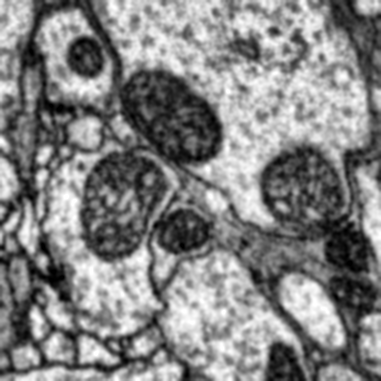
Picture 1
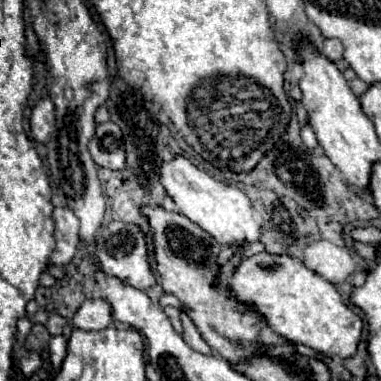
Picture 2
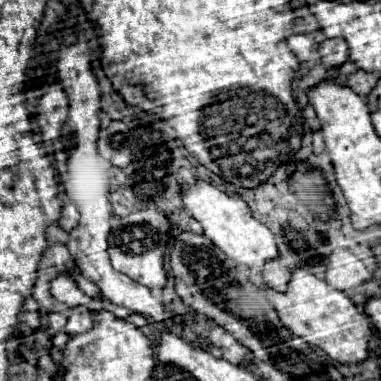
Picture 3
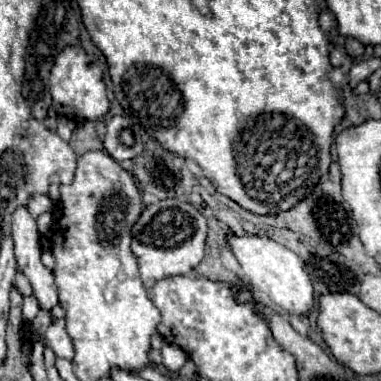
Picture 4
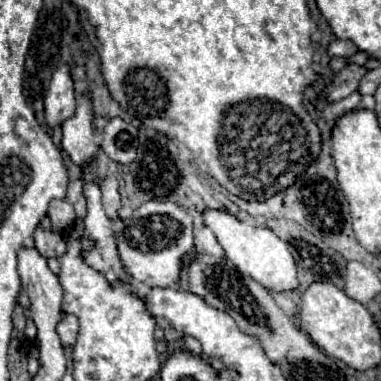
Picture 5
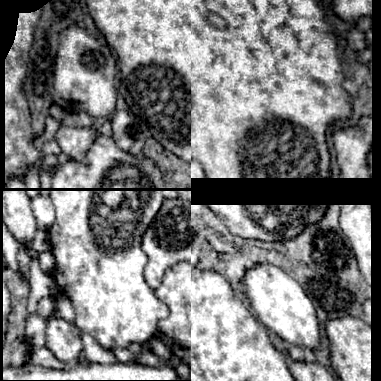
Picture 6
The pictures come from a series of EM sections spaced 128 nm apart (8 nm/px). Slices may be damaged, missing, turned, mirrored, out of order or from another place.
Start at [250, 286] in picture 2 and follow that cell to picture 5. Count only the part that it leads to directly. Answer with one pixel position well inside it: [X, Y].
[343, 328]

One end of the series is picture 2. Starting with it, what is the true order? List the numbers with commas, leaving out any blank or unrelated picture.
2, 3, 5, 4, 6, 1

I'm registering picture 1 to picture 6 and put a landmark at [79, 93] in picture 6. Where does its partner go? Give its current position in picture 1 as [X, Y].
[75, 96]

